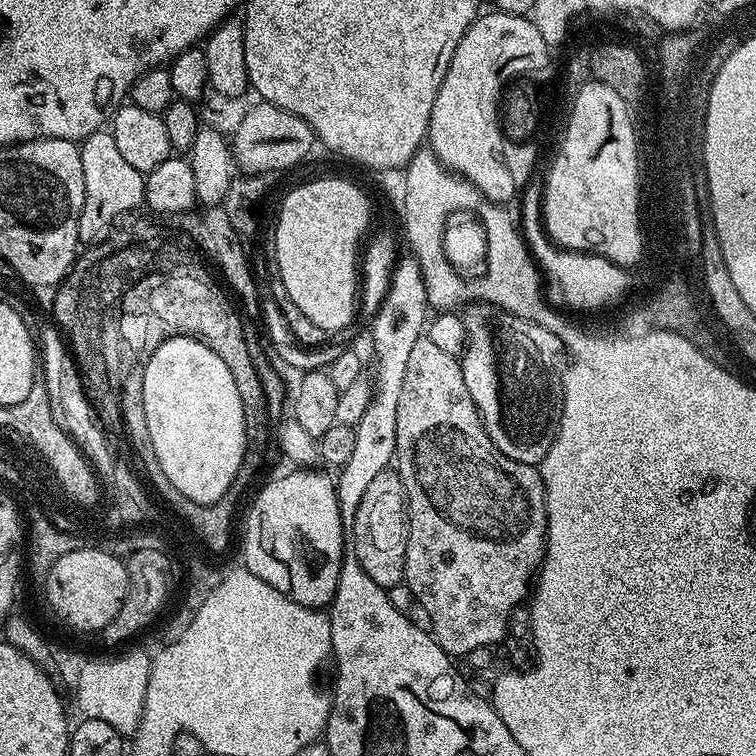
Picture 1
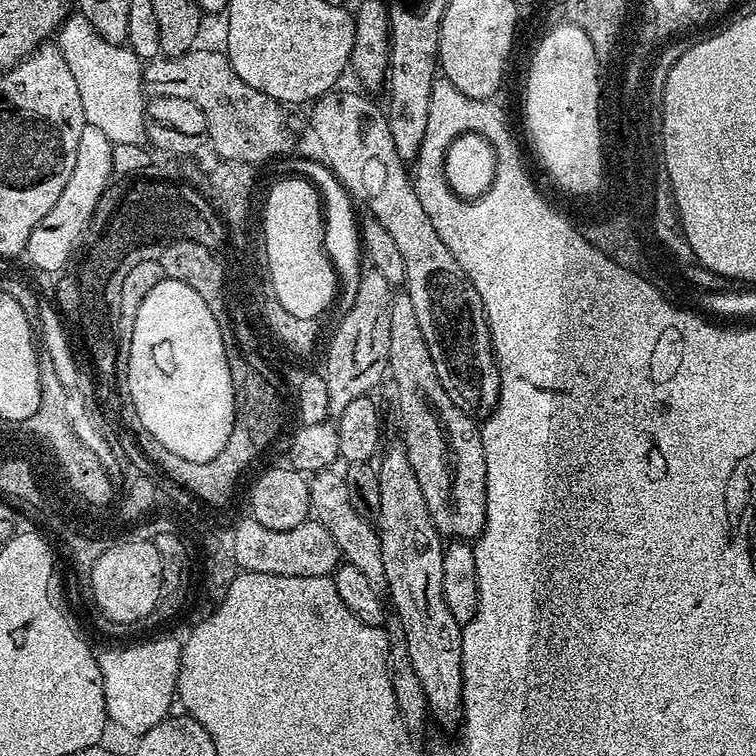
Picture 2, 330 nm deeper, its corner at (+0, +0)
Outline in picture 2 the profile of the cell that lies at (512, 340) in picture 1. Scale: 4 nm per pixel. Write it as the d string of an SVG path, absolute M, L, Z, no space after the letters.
M325 92L319 100L311 105L312 132L324 151L323 163L331 168L333 175L341 181L355 199L368 204L370 216L382 224L383 229L394 238L398 251L405 263L406 294L410 302L414 302L414 311L418 313L418 326L422 326L422 338L426 338L426 346L430 350L430 358L434 362L434 370L438 370L438 378L442 382L442 390L450 394L450 402L467 412L473 418L487 417L496 409L500 397L500 371L496 365L496 355L492 353L492 339L488 329L486 310L482 306L482 298L478 290L474 290L474 282L458 266L454 254L438 238L438 230L426 218L426 210L422 210L422 202L418 202L416 185L410 179L406 169L406 161L398 158L398 149L394 146L394 137L390 134L388 117L385 109L380 108L372 100L359 96L356 92Z

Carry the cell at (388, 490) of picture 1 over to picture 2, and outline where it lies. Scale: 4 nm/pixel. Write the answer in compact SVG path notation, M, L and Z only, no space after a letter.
M245 518L231 530L230 545L236 568L258 574L282 574L286 578L332 576L342 563L334 538L315 518L303 520L294 530L270 530L257 520Z

